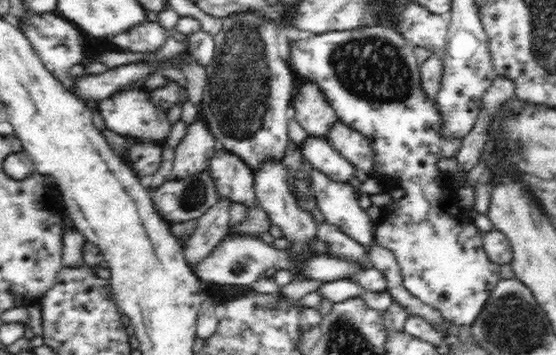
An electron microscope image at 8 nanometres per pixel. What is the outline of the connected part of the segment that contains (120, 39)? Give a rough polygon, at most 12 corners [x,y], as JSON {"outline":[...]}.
{"outline":[[145,21],[112,37],[119,50],[158,51],[169,37],[157,22]]}

